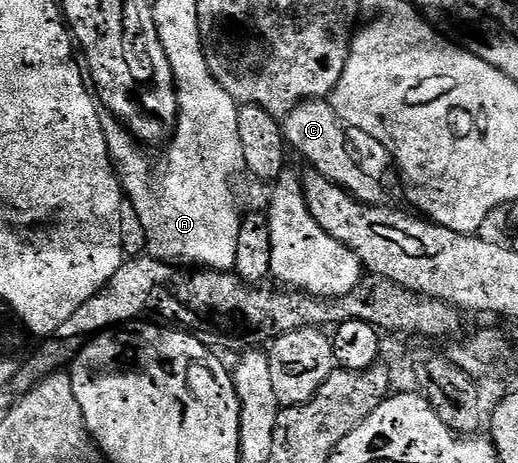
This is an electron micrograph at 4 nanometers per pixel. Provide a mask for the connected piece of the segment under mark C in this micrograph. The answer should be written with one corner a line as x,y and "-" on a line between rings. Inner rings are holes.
304,100
295,110
291,110
284,117
285,143
290,149
293,148
309,163
312,171
323,174
332,184
337,184
343,190
361,201
362,204
378,204
384,201
383,188
379,181
375,180
366,170
359,168
349,146
345,142
346,125
335,114
332,103
325,100

